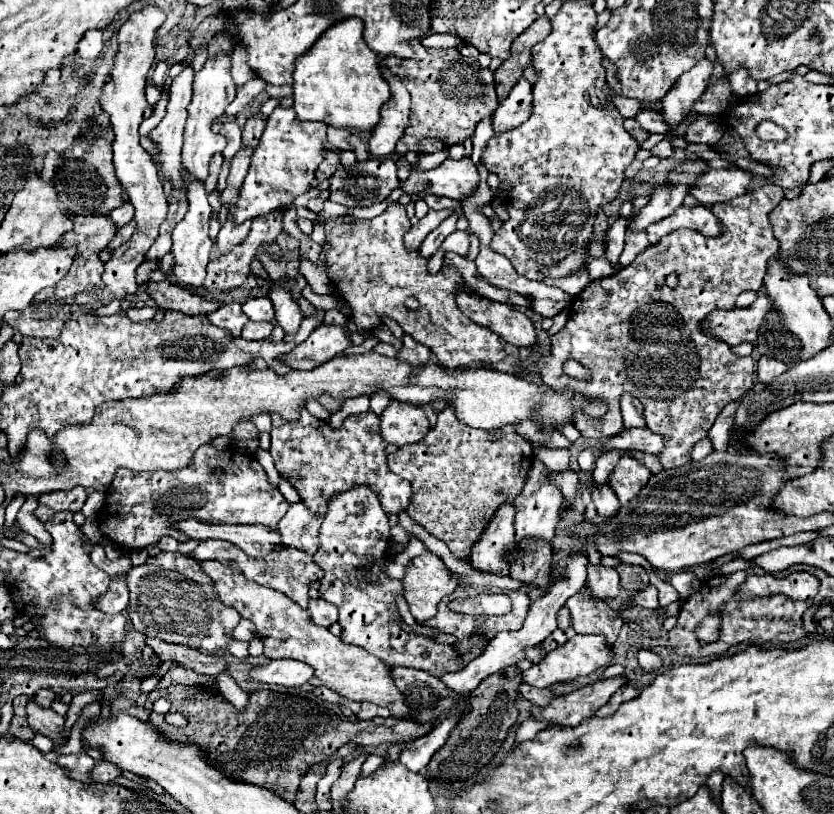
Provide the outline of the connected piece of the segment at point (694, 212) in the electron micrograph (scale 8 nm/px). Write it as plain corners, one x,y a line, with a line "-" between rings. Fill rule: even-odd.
678,207
678,211
674,211
674,215
658,221
658,223
652,223
646,233
648,233
648,239
650,243
658,243
660,237
680,229
680,227
686,227
686,229
694,229
694,231
700,231
702,235
708,235
708,237
718,237
722,231
720,231
720,221
714,217
714,213
708,209
708,207

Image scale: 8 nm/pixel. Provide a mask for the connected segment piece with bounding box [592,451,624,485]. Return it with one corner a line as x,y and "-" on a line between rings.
614,451
614,453
610,453
610,455
604,453
602,457
596,459
596,465
594,465
594,471
592,471
592,481
594,481
596,485
598,485
598,481
600,481
600,485
608,481
608,475
610,475
610,471
612,471
612,467
616,465
616,461
618,461
620,455
624,455
624,453

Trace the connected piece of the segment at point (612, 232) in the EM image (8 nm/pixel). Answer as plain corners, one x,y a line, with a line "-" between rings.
618,217
616,223
608,229
608,251
606,251
606,259
614,265
614,273
620,271
620,265
618,265
618,257
624,249
624,233
626,233
626,225
628,221
624,217

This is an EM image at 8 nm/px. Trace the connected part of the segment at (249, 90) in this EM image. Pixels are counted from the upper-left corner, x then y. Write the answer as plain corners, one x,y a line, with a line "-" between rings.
248,81
242,87
238,87
236,89
236,99
226,107
224,115
236,115
236,113
240,113
260,91
264,91
264,87
266,87
264,81

